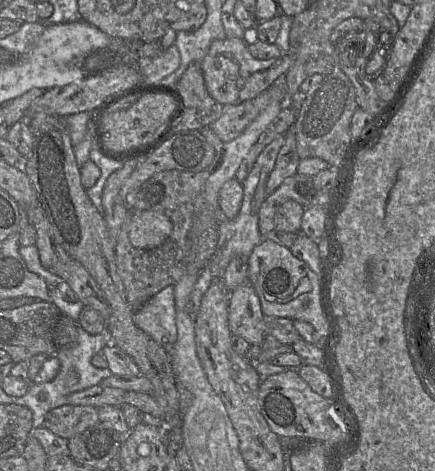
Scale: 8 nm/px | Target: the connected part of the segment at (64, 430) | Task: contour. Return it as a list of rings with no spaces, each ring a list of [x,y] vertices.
[[[62,405],[50,410],[43,426],[55,435],[69,440],[99,422],[99,414],[93,406]]]

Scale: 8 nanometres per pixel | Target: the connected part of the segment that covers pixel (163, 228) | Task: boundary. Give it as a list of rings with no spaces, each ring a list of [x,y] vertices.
[[[159,211],[129,214],[129,240],[138,249],[153,249],[163,244],[172,231],[171,220]]]

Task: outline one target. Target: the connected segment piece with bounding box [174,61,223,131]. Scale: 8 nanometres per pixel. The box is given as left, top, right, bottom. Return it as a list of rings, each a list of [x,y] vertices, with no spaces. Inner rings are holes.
[[[193,61],[175,86],[183,99],[183,114],[174,125],[177,131],[201,130],[221,115],[223,105],[208,93],[201,62]]]

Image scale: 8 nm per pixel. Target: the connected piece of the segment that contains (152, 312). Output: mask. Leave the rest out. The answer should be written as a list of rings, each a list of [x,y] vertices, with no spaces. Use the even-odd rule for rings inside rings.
[[[168,286],[145,302],[133,315],[134,323],[169,353],[177,340],[174,286]]]

